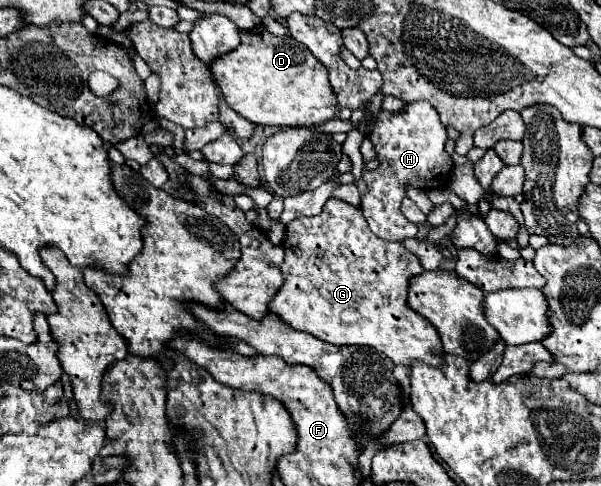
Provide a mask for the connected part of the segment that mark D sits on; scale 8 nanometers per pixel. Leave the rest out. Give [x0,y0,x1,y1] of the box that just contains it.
[210,25,336,127]

